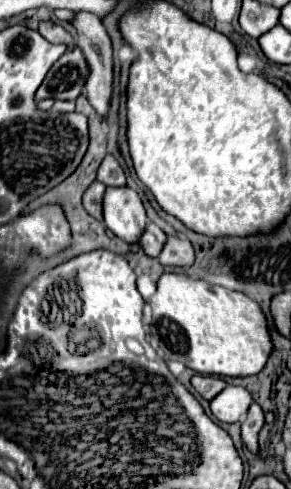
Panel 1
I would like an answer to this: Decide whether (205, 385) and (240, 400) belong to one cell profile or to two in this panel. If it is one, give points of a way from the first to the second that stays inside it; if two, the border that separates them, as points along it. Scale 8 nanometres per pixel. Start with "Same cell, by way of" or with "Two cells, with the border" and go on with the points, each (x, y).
Two cells, with the border (210, 401), (212, 401), (214, 396), (222, 392), (227, 385)

